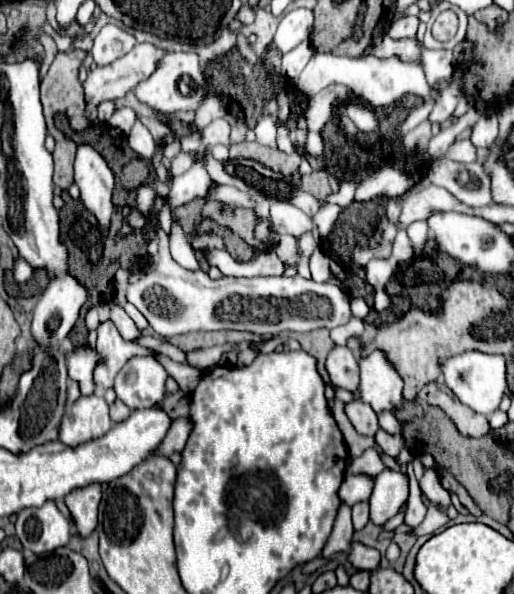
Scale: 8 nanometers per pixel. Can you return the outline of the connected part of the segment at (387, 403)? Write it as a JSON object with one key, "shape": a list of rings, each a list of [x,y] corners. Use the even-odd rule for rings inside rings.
{"shape":[[[373,350],[367,358],[361,358],[359,366],[359,398],[363,402],[367,402],[375,412],[403,408],[403,380],[381,350]]]}

